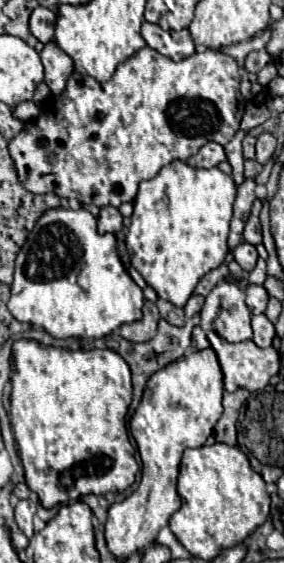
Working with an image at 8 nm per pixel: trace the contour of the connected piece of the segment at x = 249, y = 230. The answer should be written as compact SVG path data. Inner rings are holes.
M257 199L257 201L253 203L253 209L251 209L251 215L249 215L247 223L245 223L245 233L243 233L245 241L251 243L251 245L259 245L259 243L263 243L261 223L259 223L259 211L261 211L261 201Z

